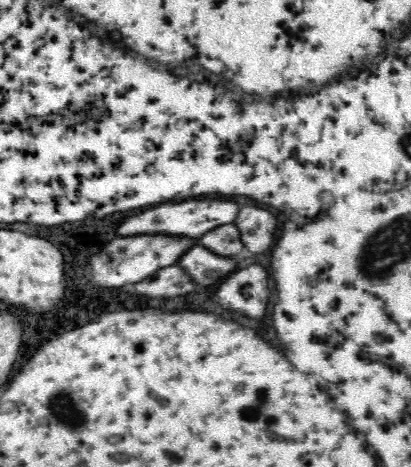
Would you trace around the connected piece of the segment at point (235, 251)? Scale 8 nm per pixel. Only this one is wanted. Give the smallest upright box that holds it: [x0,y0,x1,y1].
[200,224,244,258]

